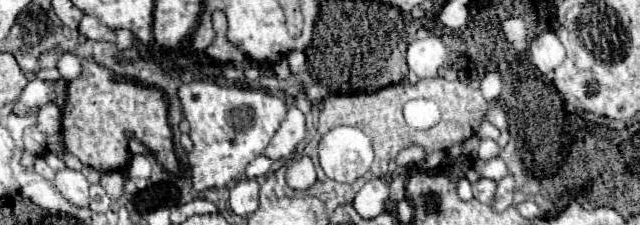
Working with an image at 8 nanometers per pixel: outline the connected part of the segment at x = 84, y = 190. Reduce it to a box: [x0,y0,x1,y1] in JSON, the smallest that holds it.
[54,169,88,207]

